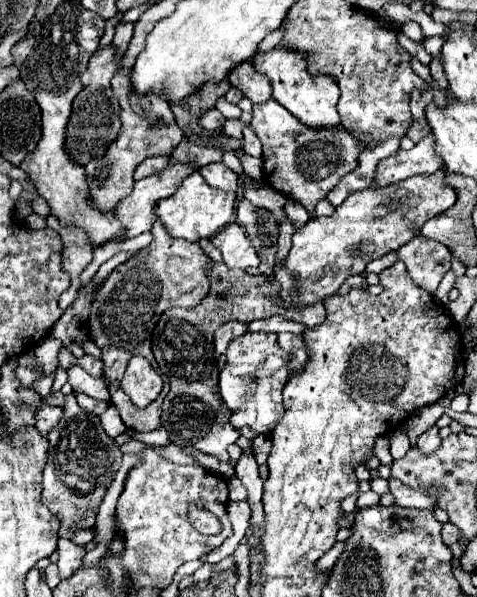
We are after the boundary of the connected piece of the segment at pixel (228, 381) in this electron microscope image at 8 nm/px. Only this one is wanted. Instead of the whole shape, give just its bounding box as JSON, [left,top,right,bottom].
[219,332,289,434]

